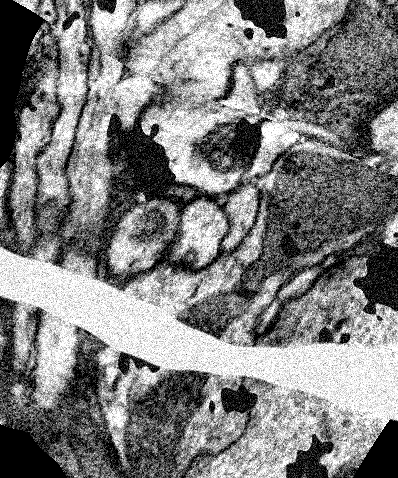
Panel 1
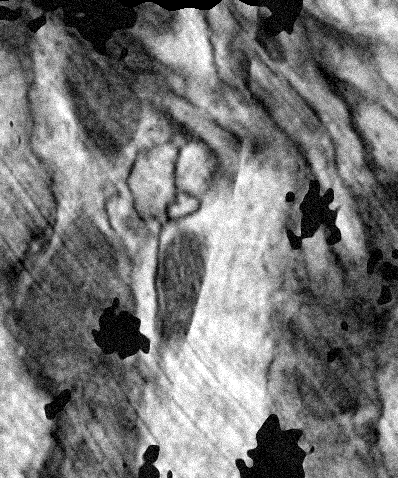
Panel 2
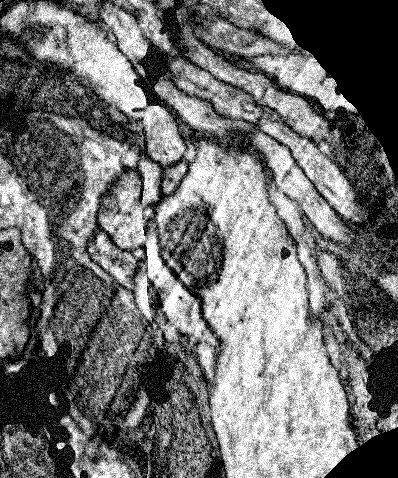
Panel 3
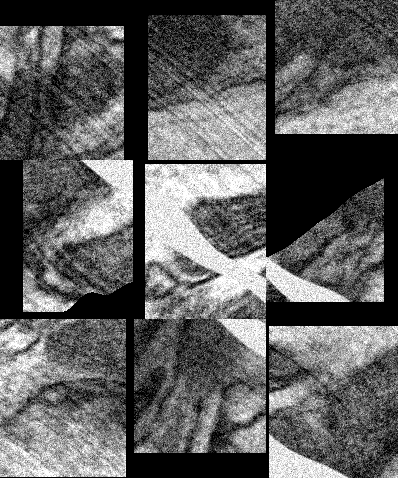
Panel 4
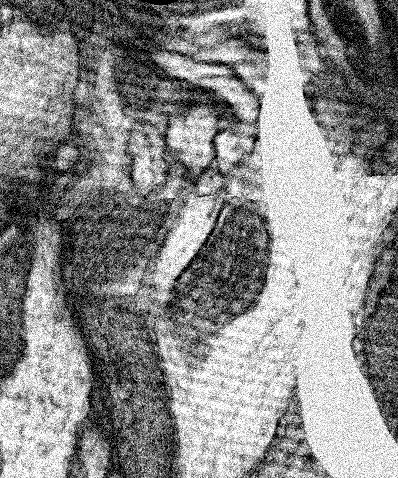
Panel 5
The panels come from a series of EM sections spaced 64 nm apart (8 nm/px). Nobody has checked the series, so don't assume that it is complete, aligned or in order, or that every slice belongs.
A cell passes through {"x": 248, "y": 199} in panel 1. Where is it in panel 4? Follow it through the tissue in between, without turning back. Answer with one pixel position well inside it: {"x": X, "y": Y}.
{"x": 13, "y": 339}

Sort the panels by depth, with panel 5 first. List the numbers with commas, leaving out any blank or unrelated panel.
5, 4, 2, 3, 1

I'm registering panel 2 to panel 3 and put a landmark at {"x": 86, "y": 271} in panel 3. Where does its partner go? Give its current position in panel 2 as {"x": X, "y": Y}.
{"x": 98, "y": 233}

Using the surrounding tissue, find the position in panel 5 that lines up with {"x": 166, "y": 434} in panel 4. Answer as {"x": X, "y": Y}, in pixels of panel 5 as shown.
{"x": 304, "y": 57}

